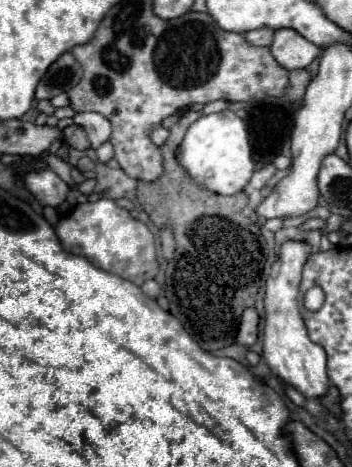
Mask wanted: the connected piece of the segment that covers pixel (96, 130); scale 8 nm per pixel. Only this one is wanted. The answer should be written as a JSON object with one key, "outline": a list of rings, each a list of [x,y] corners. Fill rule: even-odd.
{"outline":[[[81,112],[81,114],[75,114],[73,122],[87,132],[91,148],[99,148],[103,142],[109,142],[111,138],[111,122],[103,114]]]}

